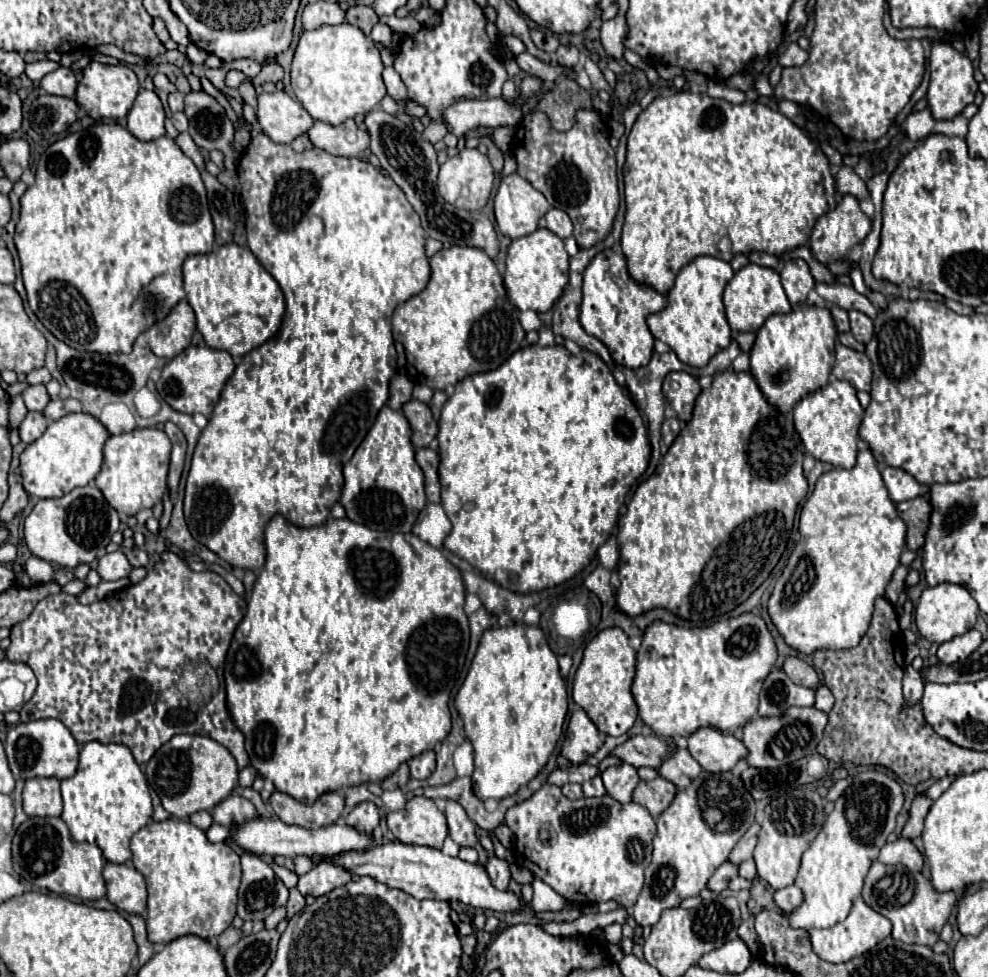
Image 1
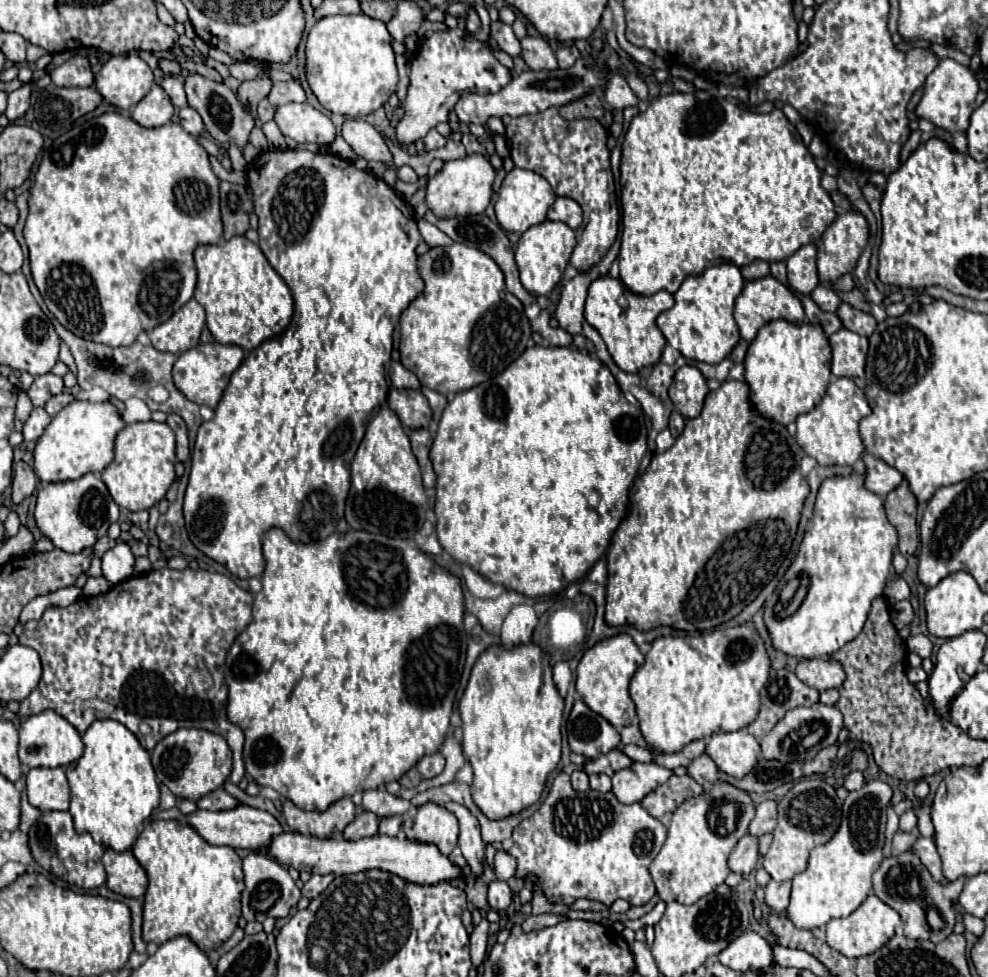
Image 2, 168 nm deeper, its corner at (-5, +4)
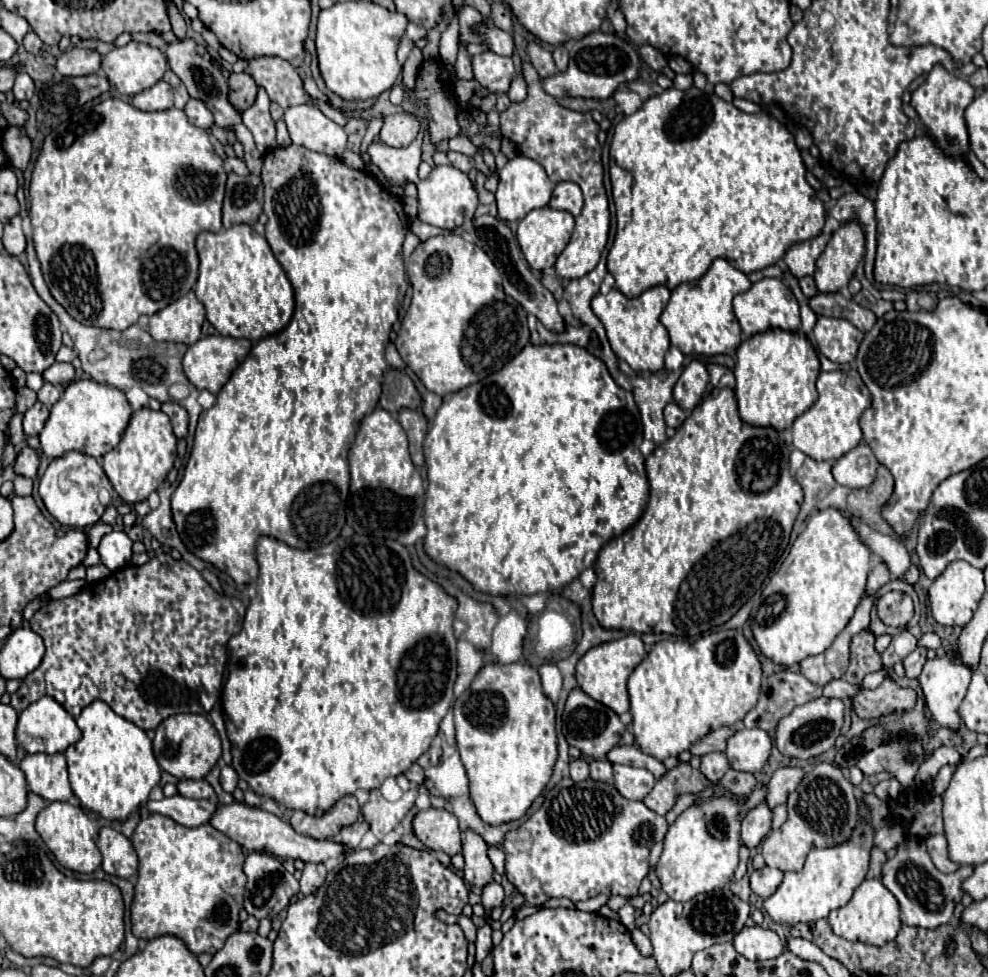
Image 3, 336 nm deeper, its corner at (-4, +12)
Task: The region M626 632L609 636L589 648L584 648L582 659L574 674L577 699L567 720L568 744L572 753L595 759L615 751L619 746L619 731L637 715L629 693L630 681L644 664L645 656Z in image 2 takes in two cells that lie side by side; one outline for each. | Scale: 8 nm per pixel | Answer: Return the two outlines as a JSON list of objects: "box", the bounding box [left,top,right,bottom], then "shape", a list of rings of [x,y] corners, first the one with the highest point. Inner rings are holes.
[{"box":[574,632,645,731],"shape":[[[619,632],[615,636],[600,640],[592,647],[584,648],[584,654],[574,674],[578,698],[581,698],[590,710],[610,722],[616,731],[628,726],[637,715],[629,686],[635,672],[644,664],[645,656],[634,642],[629,634]]]},{"box":[567,698,621,759],"shape":[[[581,698],[576,699],[567,720],[568,744],[572,753],[595,759],[615,751],[621,734],[600,714],[590,710]]]}]

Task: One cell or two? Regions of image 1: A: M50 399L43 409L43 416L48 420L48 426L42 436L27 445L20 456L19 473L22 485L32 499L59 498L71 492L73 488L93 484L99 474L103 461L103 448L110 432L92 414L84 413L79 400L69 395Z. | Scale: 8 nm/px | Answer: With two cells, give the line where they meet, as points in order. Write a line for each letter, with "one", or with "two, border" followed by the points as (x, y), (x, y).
A: two, border (83, 412), (72, 411), (48, 423)

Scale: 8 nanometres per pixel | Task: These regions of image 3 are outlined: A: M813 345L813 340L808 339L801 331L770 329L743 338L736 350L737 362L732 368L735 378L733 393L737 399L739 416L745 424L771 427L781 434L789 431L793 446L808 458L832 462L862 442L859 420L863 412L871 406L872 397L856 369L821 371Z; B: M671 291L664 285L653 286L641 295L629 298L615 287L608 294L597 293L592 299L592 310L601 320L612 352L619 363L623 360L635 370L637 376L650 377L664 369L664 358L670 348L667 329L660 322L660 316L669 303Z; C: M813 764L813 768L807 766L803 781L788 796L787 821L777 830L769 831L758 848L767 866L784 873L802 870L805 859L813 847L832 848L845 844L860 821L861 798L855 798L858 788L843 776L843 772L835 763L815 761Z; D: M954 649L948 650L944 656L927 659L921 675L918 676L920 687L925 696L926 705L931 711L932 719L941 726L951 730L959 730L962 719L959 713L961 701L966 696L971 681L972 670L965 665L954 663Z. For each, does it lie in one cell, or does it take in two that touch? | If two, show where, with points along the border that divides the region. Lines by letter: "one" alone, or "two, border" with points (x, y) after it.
A: two, border (821, 371), (815, 381), (816, 399), (792, 422), (789, 430)
B: one
C: one
D: one

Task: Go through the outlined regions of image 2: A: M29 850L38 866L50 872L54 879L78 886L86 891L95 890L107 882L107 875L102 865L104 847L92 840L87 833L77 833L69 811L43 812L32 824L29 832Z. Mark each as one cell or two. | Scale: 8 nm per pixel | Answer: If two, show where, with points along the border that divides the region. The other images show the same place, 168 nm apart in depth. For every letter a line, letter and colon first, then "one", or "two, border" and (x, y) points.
A: one

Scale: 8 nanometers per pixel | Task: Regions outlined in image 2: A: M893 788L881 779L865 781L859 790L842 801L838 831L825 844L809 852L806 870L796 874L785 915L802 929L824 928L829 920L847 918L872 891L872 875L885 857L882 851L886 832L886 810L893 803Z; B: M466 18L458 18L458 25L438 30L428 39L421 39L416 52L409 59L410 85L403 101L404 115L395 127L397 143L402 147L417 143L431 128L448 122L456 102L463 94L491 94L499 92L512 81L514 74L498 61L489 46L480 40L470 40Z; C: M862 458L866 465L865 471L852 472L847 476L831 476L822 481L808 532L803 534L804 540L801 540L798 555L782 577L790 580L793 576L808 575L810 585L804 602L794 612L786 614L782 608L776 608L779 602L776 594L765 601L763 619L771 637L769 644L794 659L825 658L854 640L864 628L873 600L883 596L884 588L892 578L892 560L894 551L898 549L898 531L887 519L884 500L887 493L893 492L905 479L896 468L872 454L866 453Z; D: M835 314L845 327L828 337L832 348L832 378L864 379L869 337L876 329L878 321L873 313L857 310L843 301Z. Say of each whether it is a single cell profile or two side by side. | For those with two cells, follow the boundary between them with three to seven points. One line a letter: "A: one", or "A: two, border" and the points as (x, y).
A: one
B: one
C: two, border (865, 471), (863, 483), (871, 491), (879, 494), (884, 499)
D: two, border (845, 327), (857, 333), (868, 337)

